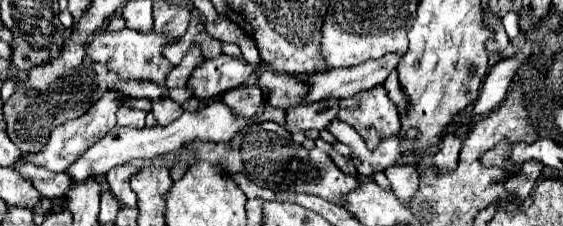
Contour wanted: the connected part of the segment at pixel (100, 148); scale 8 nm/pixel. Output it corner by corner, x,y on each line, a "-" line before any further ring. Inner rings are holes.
216,100
204,108
200,108
198,112
190,114
190,112
184,112
178,120
174,120
172,124
168,126
154,126
154,128
122,128
122,126
114,126
104,138
100,138
96,144
92,144
88,148
88,152
76,160
76,164
72,164
68,168
68,174
82,182
88,178
90,172
94,174
106,174
108,168
114,168
114,166
120,166
120,164
126,164
126,162
132,162
132,160
152,160
156,156
162,156
166,152
174,152
174,150
180,150
184,144
188,142
194,142
194,140
208,140
208,142
220,142
220,140
230,140
234,138
240,128
246,128
250,126
250,118
248,120
240,120
232,114
232,110

